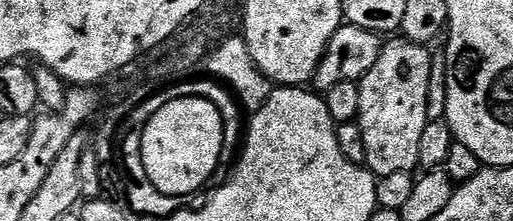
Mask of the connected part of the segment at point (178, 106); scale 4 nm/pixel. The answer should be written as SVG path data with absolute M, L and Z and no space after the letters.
M183 97L177 101L169 101L151 117L143 130L143 166L147 170L147 178L159 190L168 196L186 198L197 192L213 176L217 167L222 167L221 151L224 146L224 120L219 109L203 97Z

